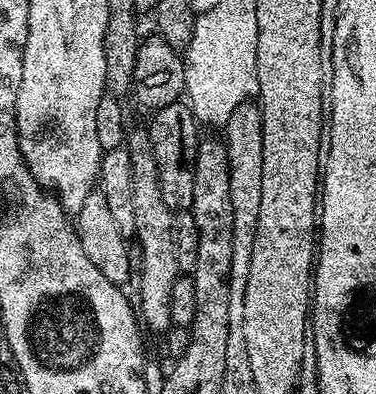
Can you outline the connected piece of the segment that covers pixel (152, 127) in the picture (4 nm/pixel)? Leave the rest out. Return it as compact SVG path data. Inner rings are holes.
M178 101L152 112L153 120L147 123L147 130L153 142L155 165L159 165L159 193L167 201L170 211L188 211L193 206L195 193L195 173L193 162L197 156L199 124L193 116L188 102Z

